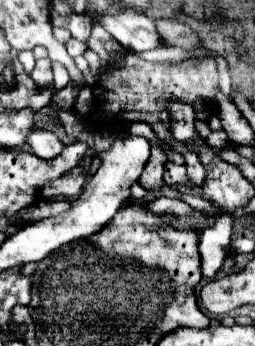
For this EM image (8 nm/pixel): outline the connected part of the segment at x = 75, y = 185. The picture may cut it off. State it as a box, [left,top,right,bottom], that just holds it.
[38,168,86,202]

